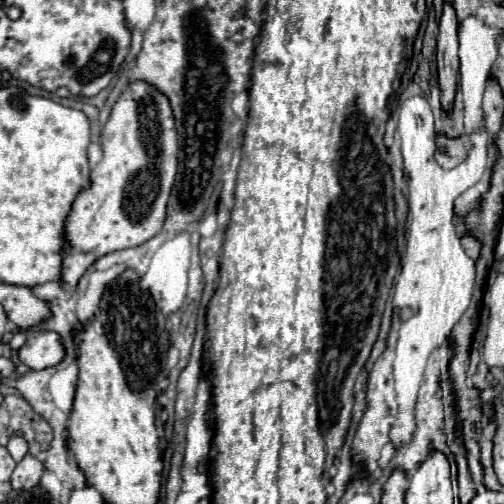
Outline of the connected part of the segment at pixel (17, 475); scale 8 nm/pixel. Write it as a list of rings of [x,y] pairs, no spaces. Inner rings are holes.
[[[26,454],[14,468],[14,474],[12,474],[12,480],[10,480],[12,488],[14,490],[30,490],[32,486],[36,486],[40,482],[44,470],[46,468],[38,458]]]

